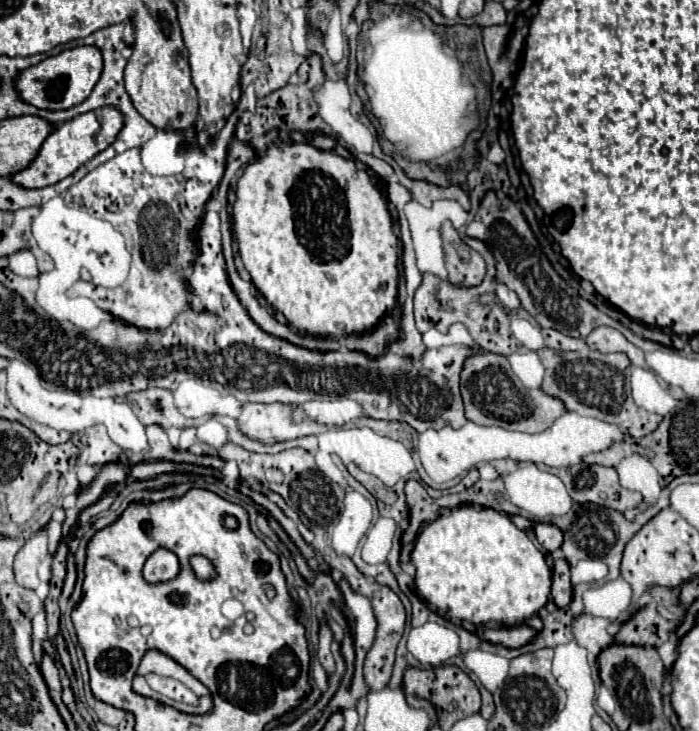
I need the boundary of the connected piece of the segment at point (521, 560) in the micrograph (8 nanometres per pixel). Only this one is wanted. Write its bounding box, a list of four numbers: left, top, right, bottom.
[411,506,551,626]

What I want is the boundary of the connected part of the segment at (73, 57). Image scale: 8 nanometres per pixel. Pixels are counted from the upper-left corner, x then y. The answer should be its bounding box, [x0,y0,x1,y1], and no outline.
[15,46,103,110]

